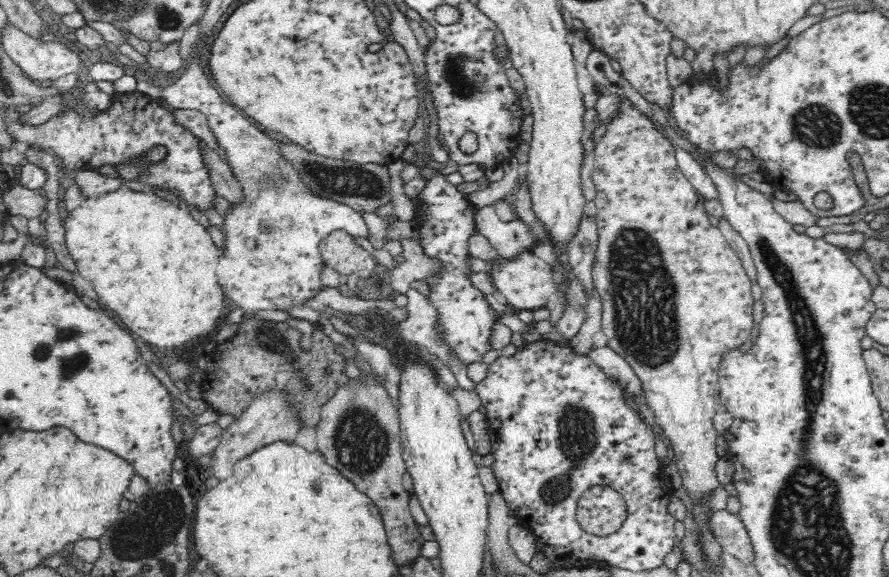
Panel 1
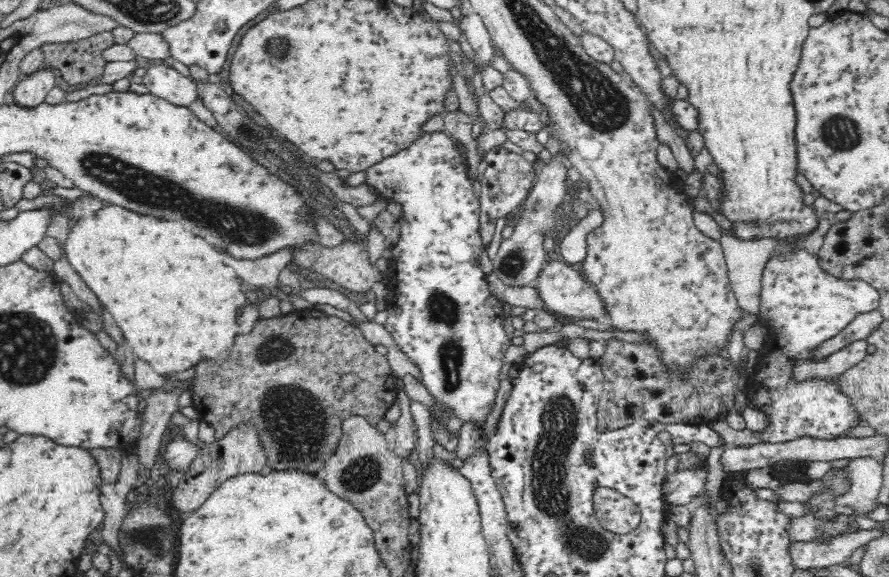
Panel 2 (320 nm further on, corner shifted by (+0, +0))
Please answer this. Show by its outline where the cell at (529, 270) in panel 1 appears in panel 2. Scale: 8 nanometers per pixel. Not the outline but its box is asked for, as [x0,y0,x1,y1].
[533,260,605,319]

